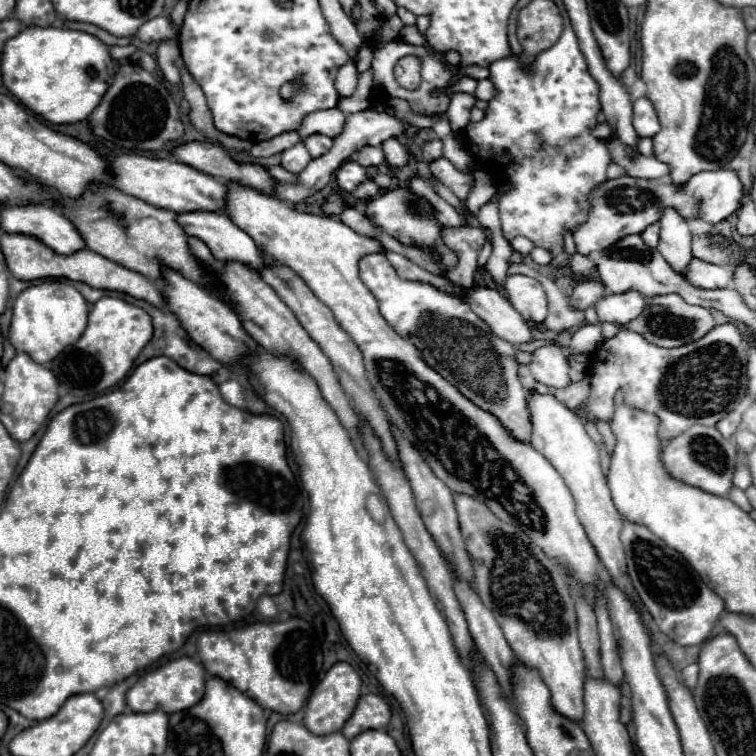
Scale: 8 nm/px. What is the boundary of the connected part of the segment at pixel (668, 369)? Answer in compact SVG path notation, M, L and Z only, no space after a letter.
M718 325L710 333L706 333L702 339L674 347L674 349L662 349L654 347L642 335L636 331L622 329L614 337L606 339L590 359L590 365L586 369L586 375L582 381L572 381L570 387L560 387L554 391L554 397L564 403L570 411L574 411L580 419L586 421L610 421L614 417L614 395L616 391L624 391L624 403L628 407L638 407L640 411L648 411L660 419L658 425L658 437L662 441L674 439L682 431L686 431L692 425L708 425L714 427L730 409L734 401L746 395L746 341L738 327L734 325Z

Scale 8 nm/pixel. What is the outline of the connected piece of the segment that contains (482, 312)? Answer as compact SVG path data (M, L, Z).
M474 287L464 291L466 303L470 303L472 311L498 335L500 339L520 345L530 341L530 325L522 319L522 315L512 307L508 299L504 299L496 289Z

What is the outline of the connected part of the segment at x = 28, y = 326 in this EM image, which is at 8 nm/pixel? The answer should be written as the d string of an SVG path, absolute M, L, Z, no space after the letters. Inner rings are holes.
M42 281L24 289L16 303L10 325L10 341L16 351L28 353L36 363L54 361L70 343L78 341L78 335L86 329L86 315L90 313L88 301L78 289L62 281Z

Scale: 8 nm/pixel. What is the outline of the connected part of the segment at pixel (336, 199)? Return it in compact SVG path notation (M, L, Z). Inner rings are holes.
M332 193L326 201L324 201L324 213L328 213L328 215L340 215L342 213L342 209L344 209L344 201L340 199L340 195L338 193Z

